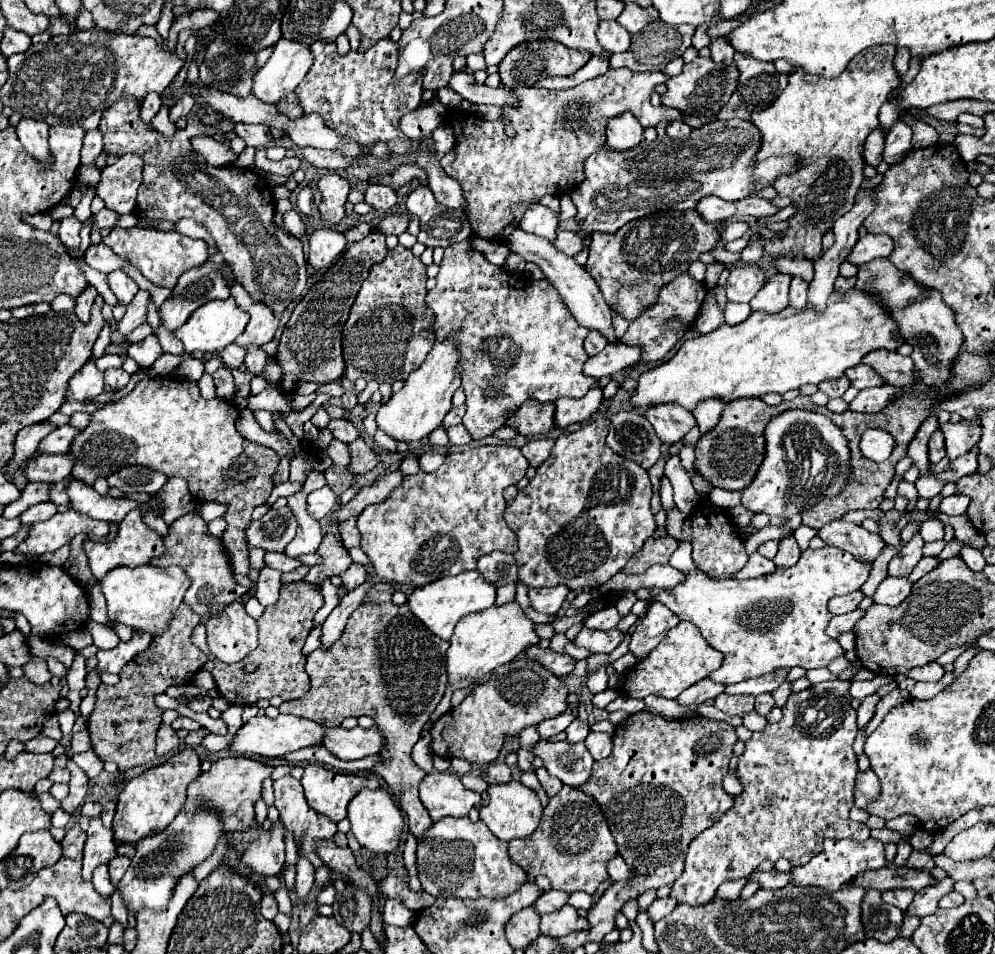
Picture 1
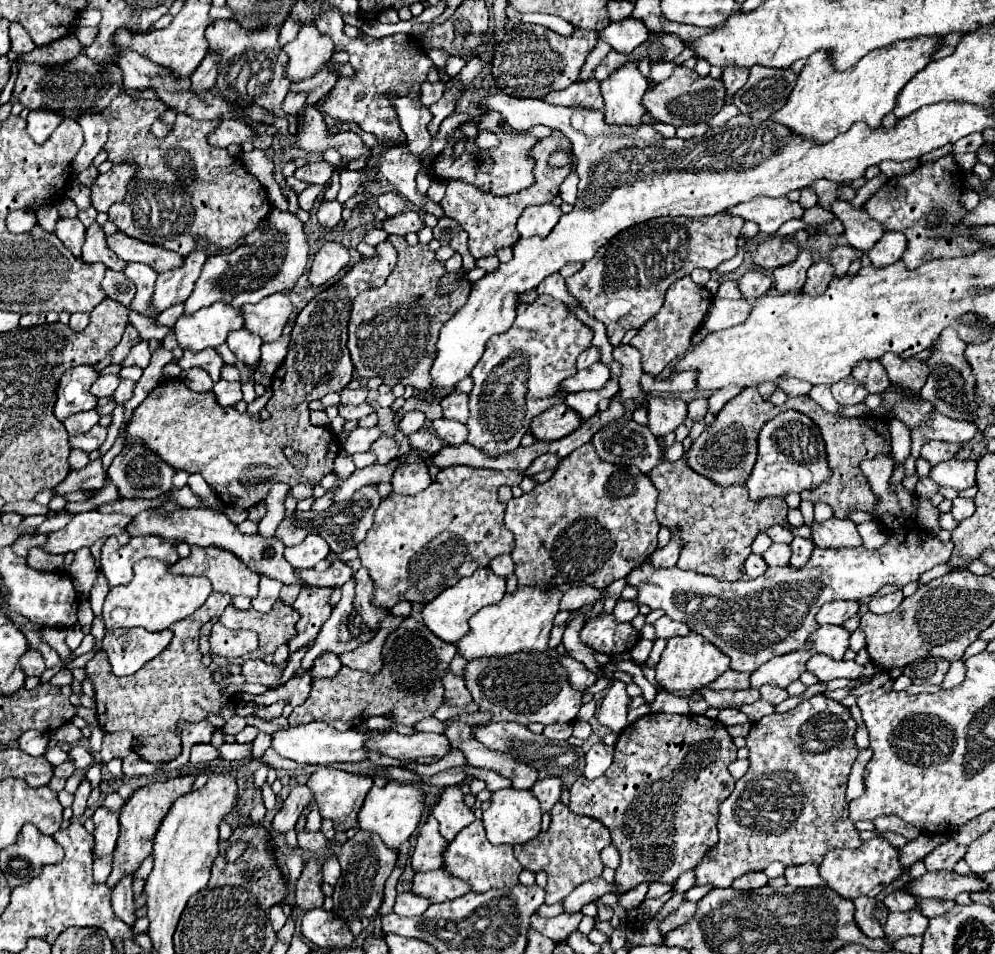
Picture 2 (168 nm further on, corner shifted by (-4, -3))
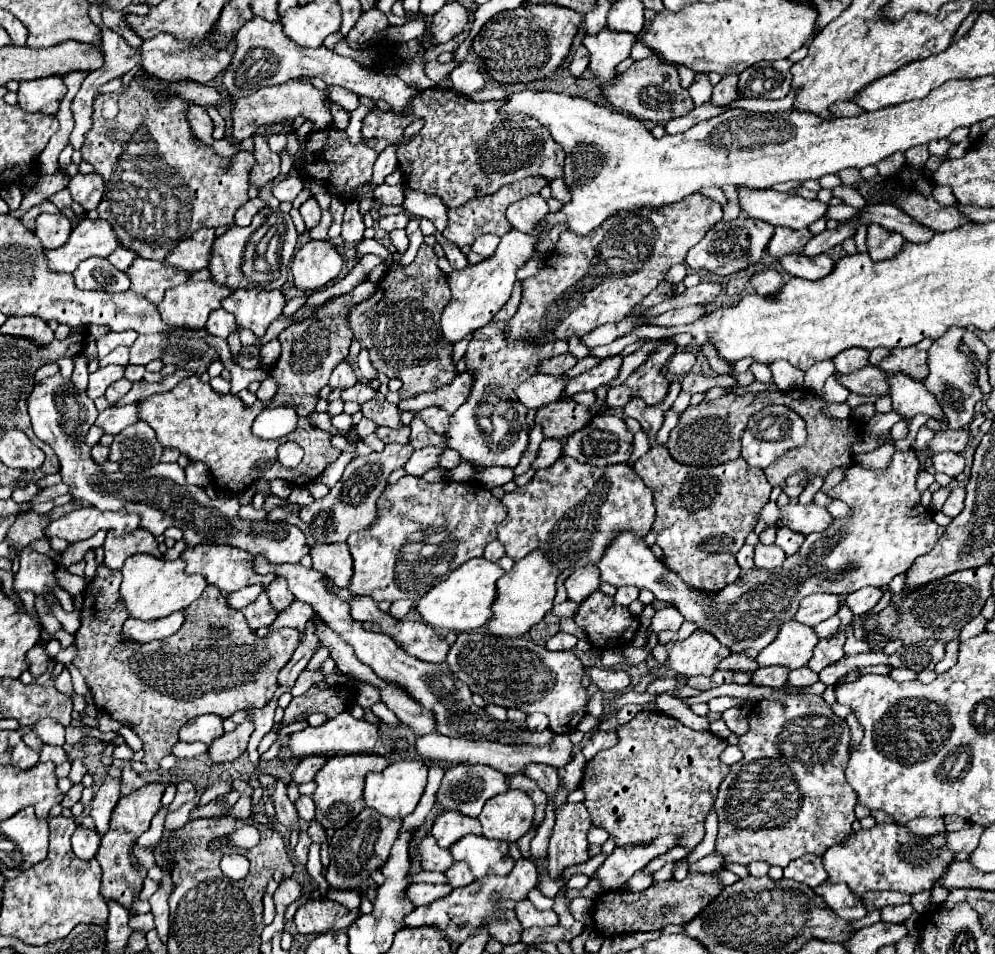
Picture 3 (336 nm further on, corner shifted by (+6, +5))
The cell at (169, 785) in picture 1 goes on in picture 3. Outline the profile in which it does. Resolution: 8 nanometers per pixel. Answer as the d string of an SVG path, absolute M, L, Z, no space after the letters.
M151 782L135 792L131 792L129 796L119 798L113 814L111 814L111 822L109 822L109 832L105 834L105 838L101 838L101 848L97 852L97 862L101 864L103 876L101 876L101 894L107 900L115 900L121 906L129 908L131 902L137 898L137 894L141 892L145 874L139 874L139 868L135 868L137 862L133 862L133 846L137 842L137 838L149 828L151 818L159 812L161 808L161 796L165 792L167 784L159 784L159 782Z

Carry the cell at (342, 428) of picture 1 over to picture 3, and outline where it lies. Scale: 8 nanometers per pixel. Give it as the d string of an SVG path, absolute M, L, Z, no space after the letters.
M361 418L361 422L359 422L353 430L355 430L355 436L357 436L357 438L365 438L365 436L373 434L375 428L377 428L377 424L373 424L373 420L369 420L369 418Z

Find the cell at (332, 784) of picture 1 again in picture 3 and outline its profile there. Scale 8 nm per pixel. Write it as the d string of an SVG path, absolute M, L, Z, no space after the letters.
M335 754L327 758L325 766L315 774L317 790L311 796L317 804L315 820L327 830L337 830L349 824L349 820L353 820L365 808L363 782L367 772L381 772L383 768L387 768L387 764L387 758L377 754Z

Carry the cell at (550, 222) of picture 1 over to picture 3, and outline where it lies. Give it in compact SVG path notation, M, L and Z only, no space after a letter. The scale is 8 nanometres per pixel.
M531 194L521 198L519 202L513 202L507 208L507 220L521 228L521 232L533 232L533 228L541 222L541 218L549 212L547 202L539 194Z

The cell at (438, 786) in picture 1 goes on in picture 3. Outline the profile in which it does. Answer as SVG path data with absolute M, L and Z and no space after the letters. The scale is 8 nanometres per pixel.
M441 810L433 820L431 834L439 846L449 848L453 840L465 834L481 834L481 824L477 818L469 818L457 810Z

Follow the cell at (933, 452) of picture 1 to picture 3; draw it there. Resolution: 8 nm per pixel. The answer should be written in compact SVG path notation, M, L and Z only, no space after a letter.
M943 428L939 432L935 432L935 436L929 442L931 452L963 452L963 448L967 446L967 430L951 430L951 428Z

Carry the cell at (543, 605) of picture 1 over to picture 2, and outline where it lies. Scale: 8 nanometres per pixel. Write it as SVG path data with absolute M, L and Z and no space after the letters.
M563 584L556 587L563 592L563 598L559 604L560 610L579 610L581 606L585 604L595 604L597 600L601 600L601 592L591 588L589 584L582 584L578 586L573 586L570 584Z

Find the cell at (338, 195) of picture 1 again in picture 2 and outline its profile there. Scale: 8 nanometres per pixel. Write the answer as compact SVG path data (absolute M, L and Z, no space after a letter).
M337 200L333 202L321 202L319 210L317 210L317 220L323 228L333 228L341 222L341 204Z

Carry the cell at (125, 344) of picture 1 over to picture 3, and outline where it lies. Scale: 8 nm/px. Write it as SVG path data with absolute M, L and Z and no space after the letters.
M201 228L191 238L181 240L165 258L165 264L181 270L181 272L197 272L209 264L209 248L215 240L213 228Z

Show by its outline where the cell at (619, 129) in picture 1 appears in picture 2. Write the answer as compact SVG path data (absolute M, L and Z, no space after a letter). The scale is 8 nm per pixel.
M623 64L623 70L603 80L601 94L605 102L605 122L637 128L645 114L641 98L647 86L649 80L637 70L637 64Z

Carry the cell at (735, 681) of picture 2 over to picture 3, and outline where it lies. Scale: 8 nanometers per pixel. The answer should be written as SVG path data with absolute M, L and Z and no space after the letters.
M729 654L727 658L723 658L717 666L717 670L731 670L731 672L755 672L759 666L753 658L745 656L745 654Z

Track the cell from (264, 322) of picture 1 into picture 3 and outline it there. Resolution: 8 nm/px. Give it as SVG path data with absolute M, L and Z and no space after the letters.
M237 290L223 300L223 308L235 314L239 328L249 328L257 338L267 332L283 306L285 300L279 290Z

